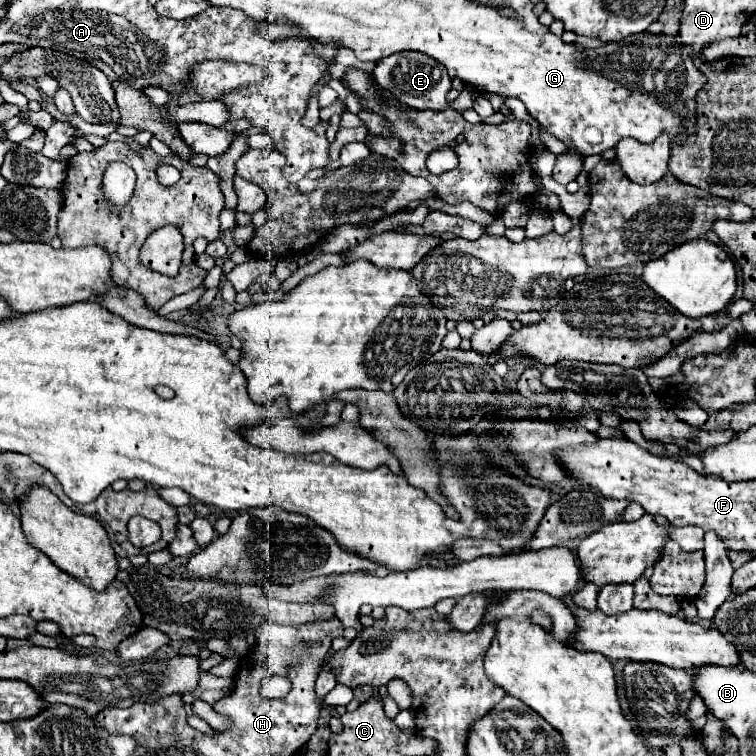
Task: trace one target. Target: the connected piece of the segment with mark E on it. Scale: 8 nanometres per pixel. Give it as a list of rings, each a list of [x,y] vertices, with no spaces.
[[[396,52],[386,56],[384,60],[376,62],[376,68],[372,70],[372,76],[378,86],[390,90],[402,104],[414,108],[414,110],[434,110],[442,112],[446,110],[446,92],[452,88],[452,80],[438,64],[438,60],[422,54],[422,52]]]

